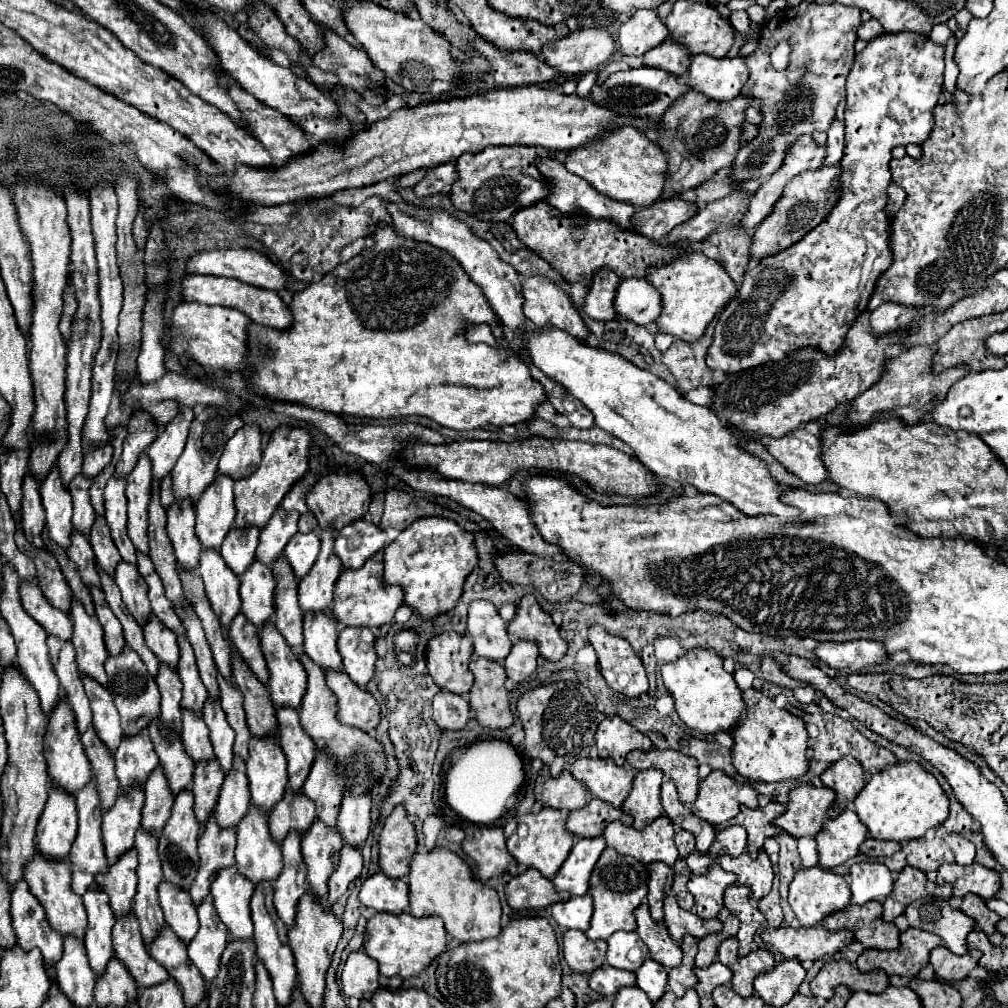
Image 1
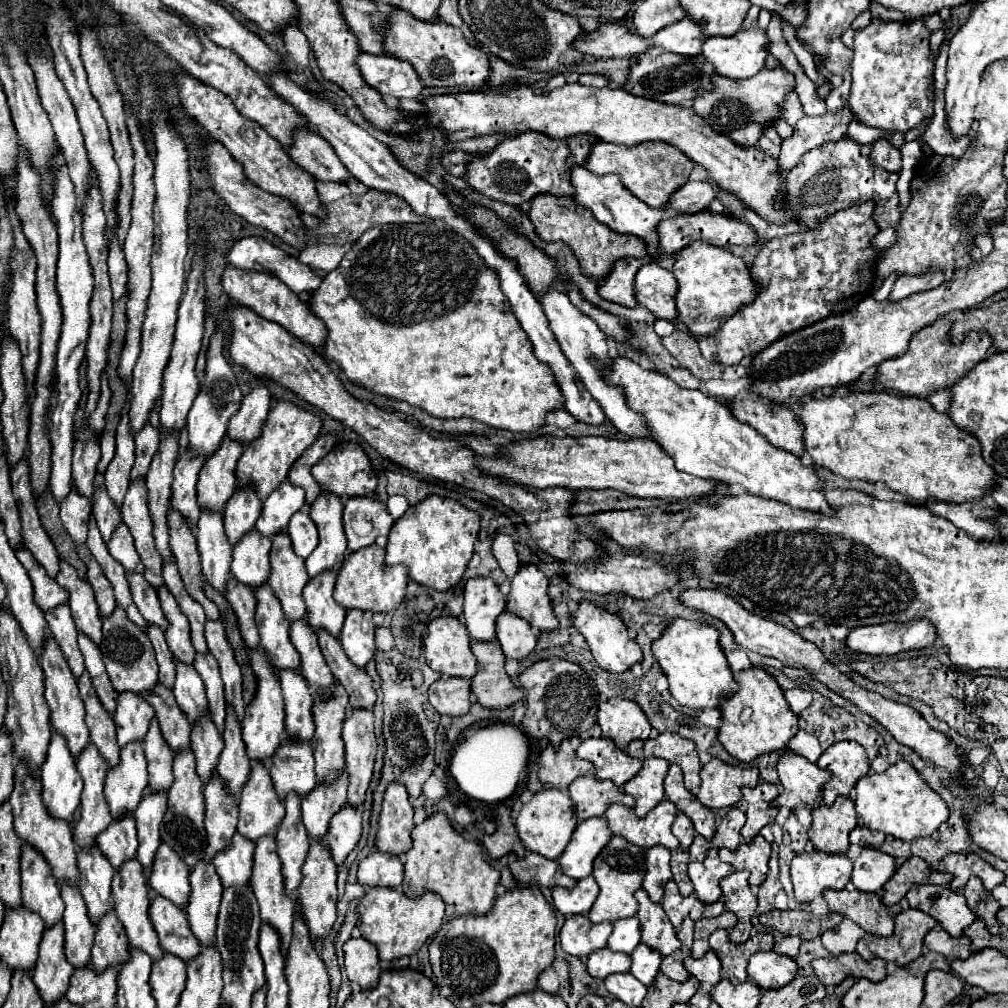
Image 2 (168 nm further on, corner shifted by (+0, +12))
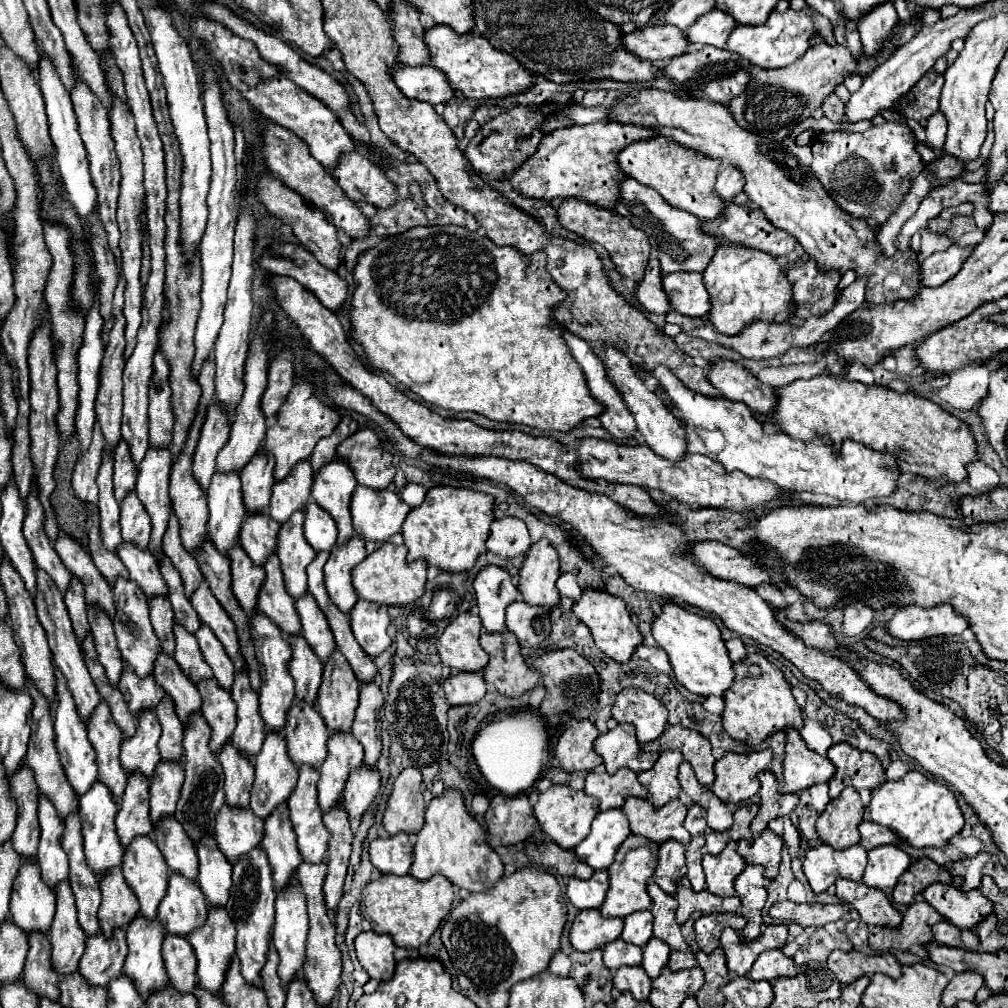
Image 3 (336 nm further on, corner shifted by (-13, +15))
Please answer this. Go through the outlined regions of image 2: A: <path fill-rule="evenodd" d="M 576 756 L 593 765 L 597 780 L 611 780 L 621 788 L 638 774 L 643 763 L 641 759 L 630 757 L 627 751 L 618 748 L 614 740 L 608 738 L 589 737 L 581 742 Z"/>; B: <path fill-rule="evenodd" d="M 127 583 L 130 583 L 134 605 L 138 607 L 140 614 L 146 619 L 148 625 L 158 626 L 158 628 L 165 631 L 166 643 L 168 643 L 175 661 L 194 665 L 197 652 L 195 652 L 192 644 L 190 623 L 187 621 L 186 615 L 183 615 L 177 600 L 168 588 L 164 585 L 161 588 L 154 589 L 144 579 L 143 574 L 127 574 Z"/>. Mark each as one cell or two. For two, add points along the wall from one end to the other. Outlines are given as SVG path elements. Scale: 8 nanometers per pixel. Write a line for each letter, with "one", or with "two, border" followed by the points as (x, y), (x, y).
A: one
B: two, border (157, 589), (157, 598), (168, 623), (168, 627), (164, 630)

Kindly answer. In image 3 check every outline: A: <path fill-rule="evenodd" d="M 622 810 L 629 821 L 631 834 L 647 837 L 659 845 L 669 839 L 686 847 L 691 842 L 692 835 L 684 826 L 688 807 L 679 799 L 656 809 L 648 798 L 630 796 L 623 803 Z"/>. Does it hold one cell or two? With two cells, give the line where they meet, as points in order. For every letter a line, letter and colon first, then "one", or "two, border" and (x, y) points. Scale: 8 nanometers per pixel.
A: one

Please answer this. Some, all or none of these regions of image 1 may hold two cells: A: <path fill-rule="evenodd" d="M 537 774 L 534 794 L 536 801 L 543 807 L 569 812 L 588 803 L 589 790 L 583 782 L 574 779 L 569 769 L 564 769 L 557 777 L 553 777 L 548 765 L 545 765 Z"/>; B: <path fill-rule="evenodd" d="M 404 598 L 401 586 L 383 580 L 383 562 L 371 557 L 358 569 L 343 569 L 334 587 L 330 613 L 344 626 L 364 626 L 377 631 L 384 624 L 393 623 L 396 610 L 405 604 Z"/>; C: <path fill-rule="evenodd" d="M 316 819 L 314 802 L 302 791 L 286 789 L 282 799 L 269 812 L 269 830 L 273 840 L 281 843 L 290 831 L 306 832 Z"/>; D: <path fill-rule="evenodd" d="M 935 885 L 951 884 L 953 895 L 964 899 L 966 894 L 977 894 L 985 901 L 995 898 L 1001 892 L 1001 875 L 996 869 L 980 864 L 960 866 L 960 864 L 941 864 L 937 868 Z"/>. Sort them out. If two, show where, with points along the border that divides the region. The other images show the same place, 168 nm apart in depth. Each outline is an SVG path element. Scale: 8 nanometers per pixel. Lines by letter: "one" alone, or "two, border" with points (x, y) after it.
A: one
B: one
C: one
D: one

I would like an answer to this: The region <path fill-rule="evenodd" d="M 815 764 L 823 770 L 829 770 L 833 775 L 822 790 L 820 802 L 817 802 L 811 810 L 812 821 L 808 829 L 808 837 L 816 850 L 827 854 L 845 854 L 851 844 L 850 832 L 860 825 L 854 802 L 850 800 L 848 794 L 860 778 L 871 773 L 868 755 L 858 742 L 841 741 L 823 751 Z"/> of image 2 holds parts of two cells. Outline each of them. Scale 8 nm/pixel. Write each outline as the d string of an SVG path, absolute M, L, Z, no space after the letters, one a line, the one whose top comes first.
M841 741L823 751L815 762L819 768L832 772L831 780L824 786L820 802L832 805L837 796L848 797L853 786L870 771L868 755L854 741Z
M837 796L832 805L817 802L811 810L808 837L816 850L827 854L845 854L850 846L850 832L860 825L853 800Z

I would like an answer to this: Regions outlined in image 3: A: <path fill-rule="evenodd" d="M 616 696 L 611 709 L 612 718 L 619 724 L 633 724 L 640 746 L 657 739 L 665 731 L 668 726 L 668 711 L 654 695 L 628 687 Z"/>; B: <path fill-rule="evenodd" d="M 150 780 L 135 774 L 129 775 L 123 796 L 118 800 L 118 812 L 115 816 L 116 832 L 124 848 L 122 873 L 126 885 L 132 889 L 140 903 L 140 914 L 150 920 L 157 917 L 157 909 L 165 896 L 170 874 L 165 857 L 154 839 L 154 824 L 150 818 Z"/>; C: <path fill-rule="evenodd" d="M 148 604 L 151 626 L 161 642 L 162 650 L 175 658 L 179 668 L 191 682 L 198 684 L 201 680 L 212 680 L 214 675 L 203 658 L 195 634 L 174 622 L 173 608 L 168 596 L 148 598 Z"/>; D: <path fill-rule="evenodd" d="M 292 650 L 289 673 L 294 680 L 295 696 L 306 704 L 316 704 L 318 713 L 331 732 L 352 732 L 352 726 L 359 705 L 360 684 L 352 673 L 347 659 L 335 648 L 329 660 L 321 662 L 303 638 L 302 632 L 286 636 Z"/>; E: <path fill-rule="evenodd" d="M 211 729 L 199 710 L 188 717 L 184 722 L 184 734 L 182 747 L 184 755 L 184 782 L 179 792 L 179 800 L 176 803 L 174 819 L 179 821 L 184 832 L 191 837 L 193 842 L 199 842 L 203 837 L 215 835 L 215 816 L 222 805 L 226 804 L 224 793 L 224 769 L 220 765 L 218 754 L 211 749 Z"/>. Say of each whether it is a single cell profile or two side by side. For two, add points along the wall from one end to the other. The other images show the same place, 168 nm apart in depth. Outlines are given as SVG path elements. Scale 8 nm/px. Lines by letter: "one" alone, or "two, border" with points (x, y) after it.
A: one
B: two, border (152, 835), (137, 835), (124, 848)
C: two, border (174, 622), (172, 633), (175, 646), (172, 655)
D: two, border (324, 662), (322, 677), (315, 699), (316, 703)
E: one

